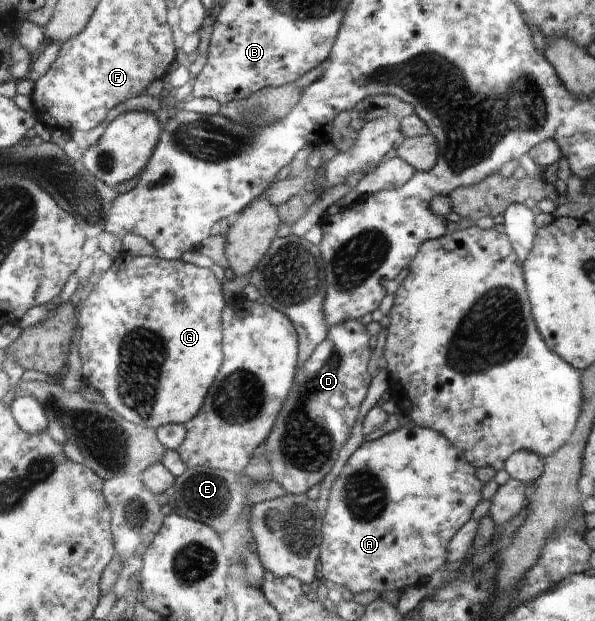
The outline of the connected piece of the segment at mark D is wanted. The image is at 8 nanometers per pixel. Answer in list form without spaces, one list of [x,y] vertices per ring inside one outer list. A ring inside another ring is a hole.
[[[348,319],[329,329],[327,338],[309,356],[309,360],[298,366],[298,388],[294,388],[294,396],[290,396],[290,404],[286,404],[286,412],[282,412],[278,428],[274,428],[274,436],[266,440],[272,478],[278,480],[288,493],[305,494],[332,470],[340,449],[357,423],[360,405],[370,386],[368,360],[372,354],[366,328],[358,320]]]

